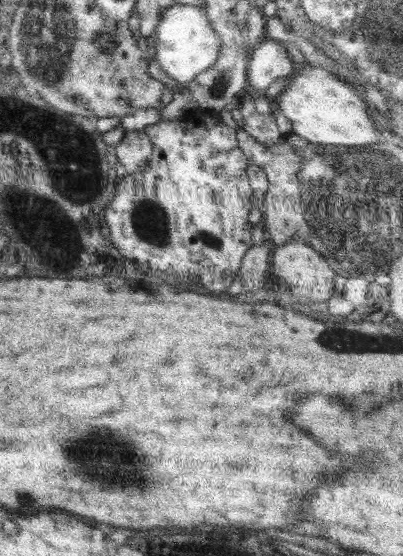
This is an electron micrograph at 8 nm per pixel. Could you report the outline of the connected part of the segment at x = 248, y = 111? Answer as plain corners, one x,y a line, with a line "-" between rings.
252,100
239,103
239,107
246,124
243,128
244,132
248,132
252,138
255,138
264,146
274,146
281,139
278,128
270,128
270,116
260,116
256,112

